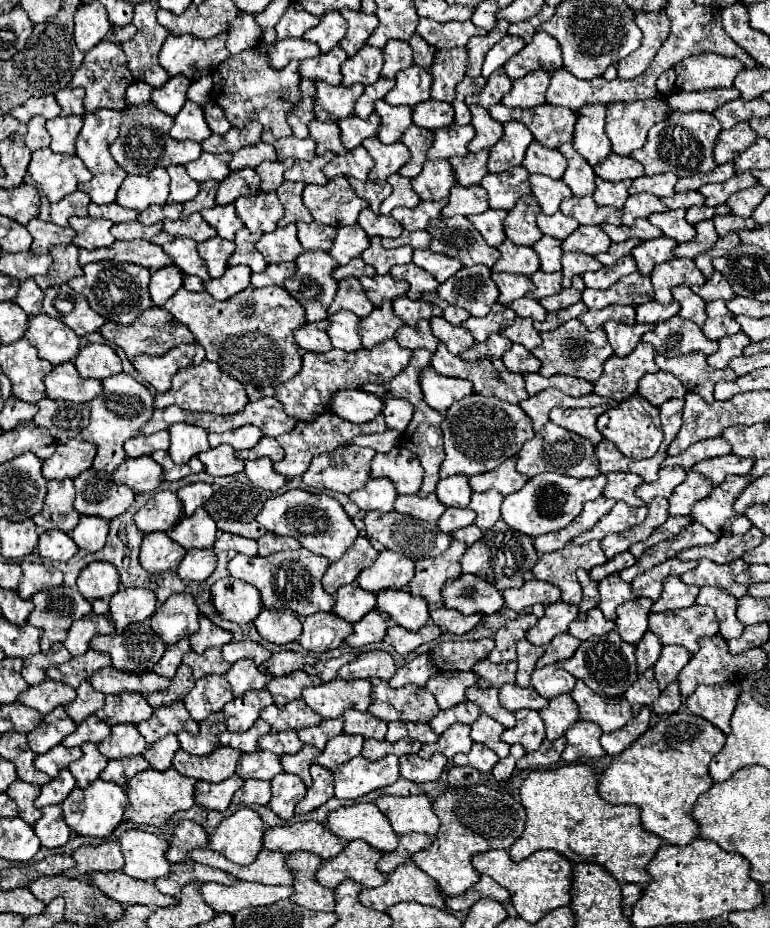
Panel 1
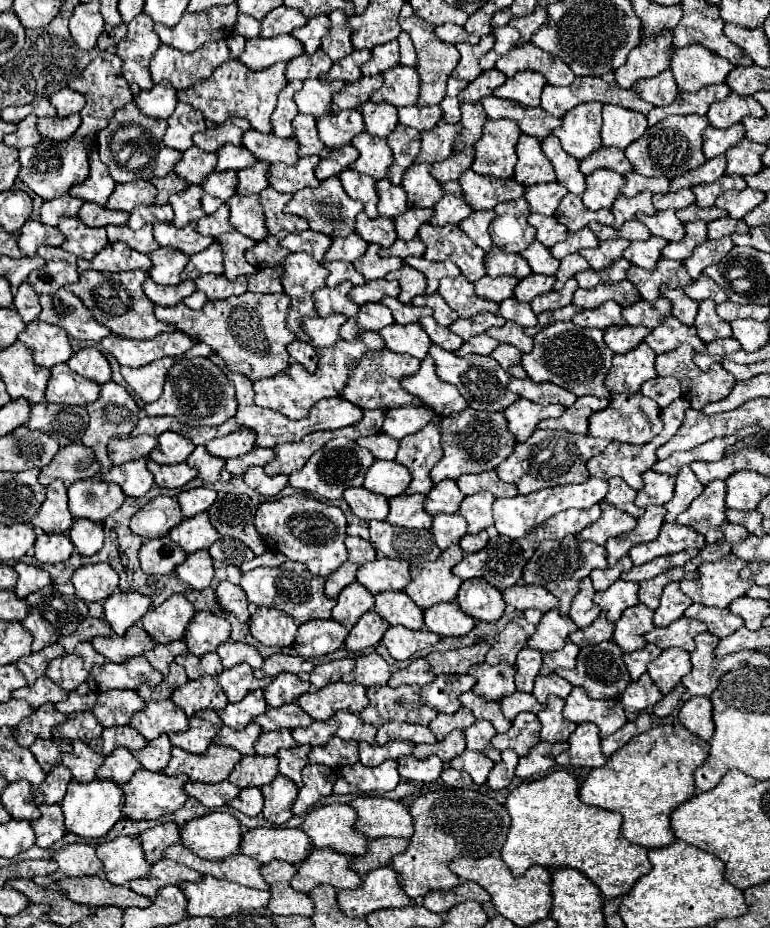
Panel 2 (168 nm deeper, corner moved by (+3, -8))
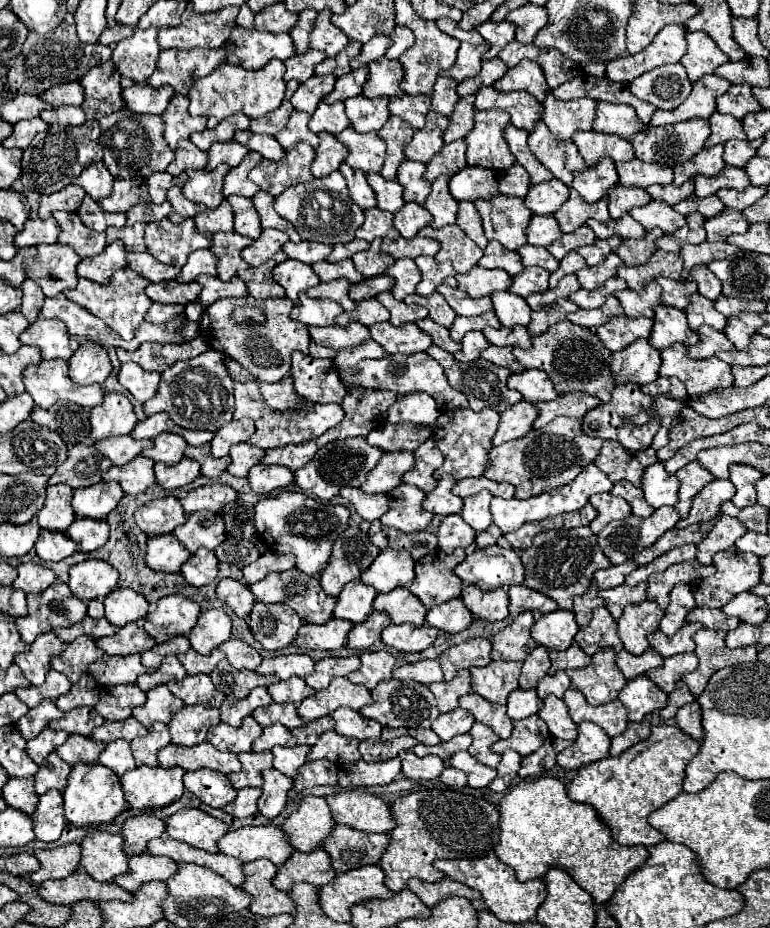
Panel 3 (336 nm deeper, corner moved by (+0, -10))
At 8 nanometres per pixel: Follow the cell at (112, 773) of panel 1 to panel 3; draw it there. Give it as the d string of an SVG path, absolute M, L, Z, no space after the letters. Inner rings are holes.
M108 742L104 752L98 756L98 762L102 766L108 766L110 770L114 770L114 774L118 778L122 778L128 770L134 770L136 768L136 762L134 762L134 756L130 752L130 742Z

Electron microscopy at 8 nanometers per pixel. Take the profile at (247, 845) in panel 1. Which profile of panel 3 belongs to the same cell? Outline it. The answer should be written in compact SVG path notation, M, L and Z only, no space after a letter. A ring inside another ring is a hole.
M188 808L180 810L166 822L166 834L206 852L218 852L218 840L230 832L230 826L210 814Z

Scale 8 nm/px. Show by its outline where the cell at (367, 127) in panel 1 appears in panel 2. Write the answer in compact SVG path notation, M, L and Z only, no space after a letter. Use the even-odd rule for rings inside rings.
M331 104L331 112L327 116L317 118L317 130L319 138L329 146L329 148L339 148L343 144L349 144L355 134L365 130L363 116L359 110L349 108L341 110Z

